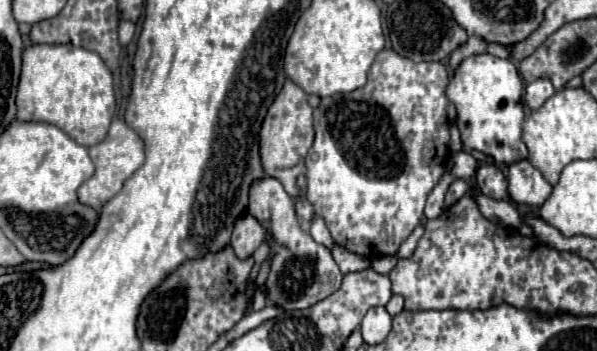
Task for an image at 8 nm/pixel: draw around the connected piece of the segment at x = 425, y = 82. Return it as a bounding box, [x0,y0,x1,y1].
[305,50,449,260]

